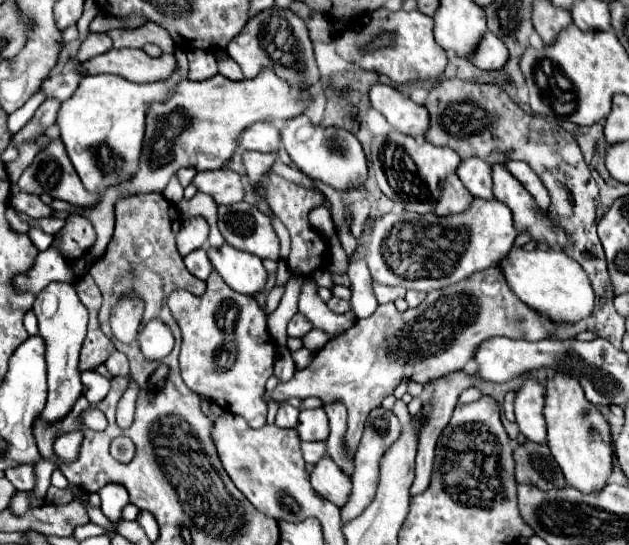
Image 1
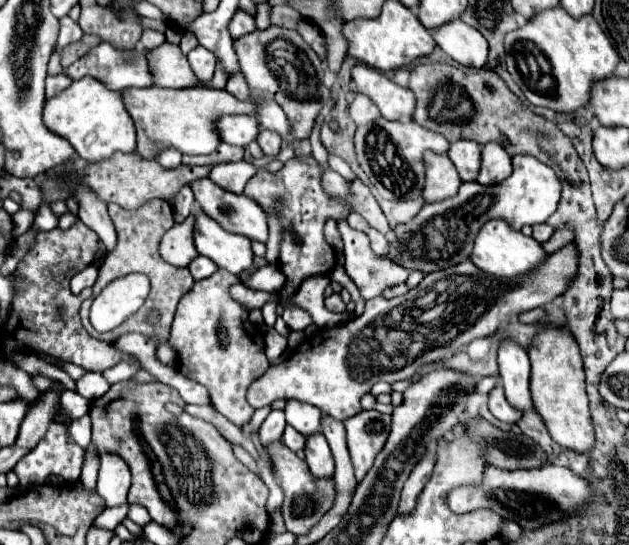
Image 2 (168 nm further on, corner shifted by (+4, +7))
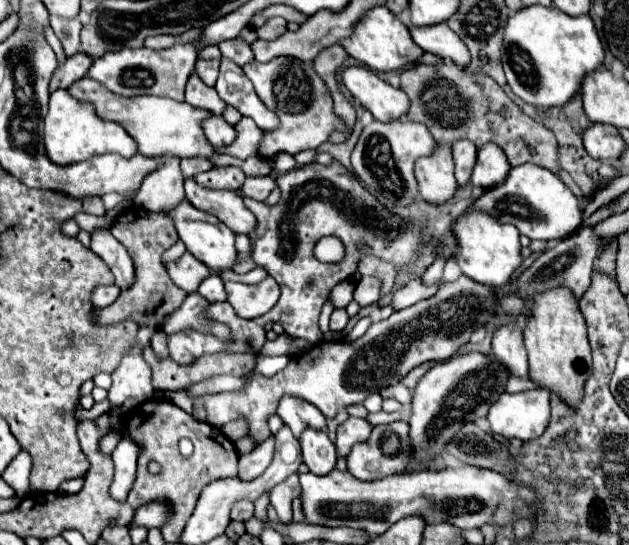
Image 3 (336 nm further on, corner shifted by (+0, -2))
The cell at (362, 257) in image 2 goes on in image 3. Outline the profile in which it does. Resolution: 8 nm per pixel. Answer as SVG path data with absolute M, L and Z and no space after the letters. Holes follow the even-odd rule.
M363 277L355 287L355 301L359 307L367 307L379 301L379 281L373 277Z

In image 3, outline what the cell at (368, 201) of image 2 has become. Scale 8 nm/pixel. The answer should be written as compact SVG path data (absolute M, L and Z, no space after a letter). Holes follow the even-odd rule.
M333 161L331 165L311 163L279 177L277 183L281 181L281 201L275 207L269 207L267 203L259 203L255 199L241 195L245 207L257 219L257 229L249 233L251 257L257 267L265 269L279 283L281 296L277 305L257 319L241 319L229 303L209 305L205 309L205 319L225 323L231 331L229 341L223 343L219 337L195 329L183 329L171 333L167 335L167 347L169 357L175 363L189 365L203 353L217 353L217 351L257 353L266 341L264 326L269 321L281 323L285 333L291 337L301 337L311 343L319 343L323 339L323 333L319 331L317 325L321 307L327 301L329 291L337 283L357 273L357 265L363 257L363 247L371 247L371 255L387 263L393 263L397 275L401 271L407 271L409 275L421 277L423 271L435 261L437 243L429 241L425 247L421 247L423 223L411 223L391 213L339 161ZM327 235L341 239L341 243L345 245L345 259L341 263L321 263L315 259L313 255L315 241ZM419 257L423 257L423 267L419 271L409 269L417 265Z

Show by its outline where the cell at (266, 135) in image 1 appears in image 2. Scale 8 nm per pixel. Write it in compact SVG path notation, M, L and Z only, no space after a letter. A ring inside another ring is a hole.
M223 116L217 124L223 142L233 146L247 146L259 136L259 120L255 116Z

